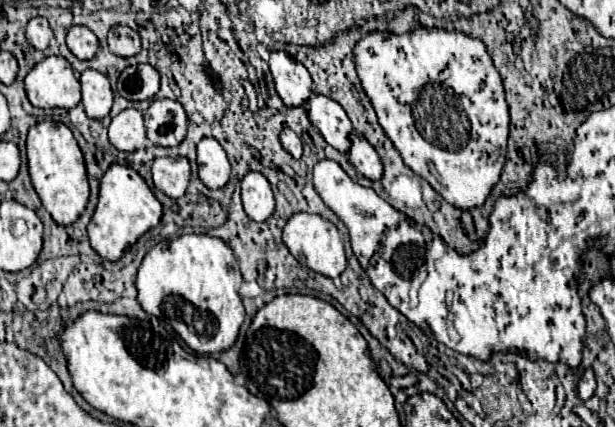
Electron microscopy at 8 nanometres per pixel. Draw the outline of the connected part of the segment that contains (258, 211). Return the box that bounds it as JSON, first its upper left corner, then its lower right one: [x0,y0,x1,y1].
[242,172,274,222]

